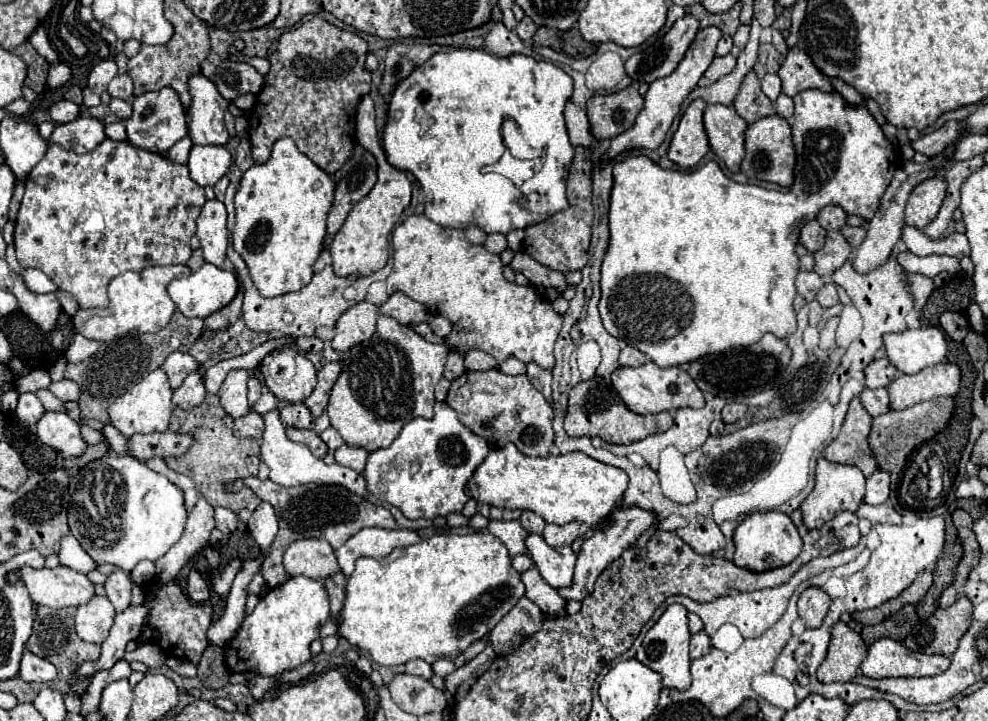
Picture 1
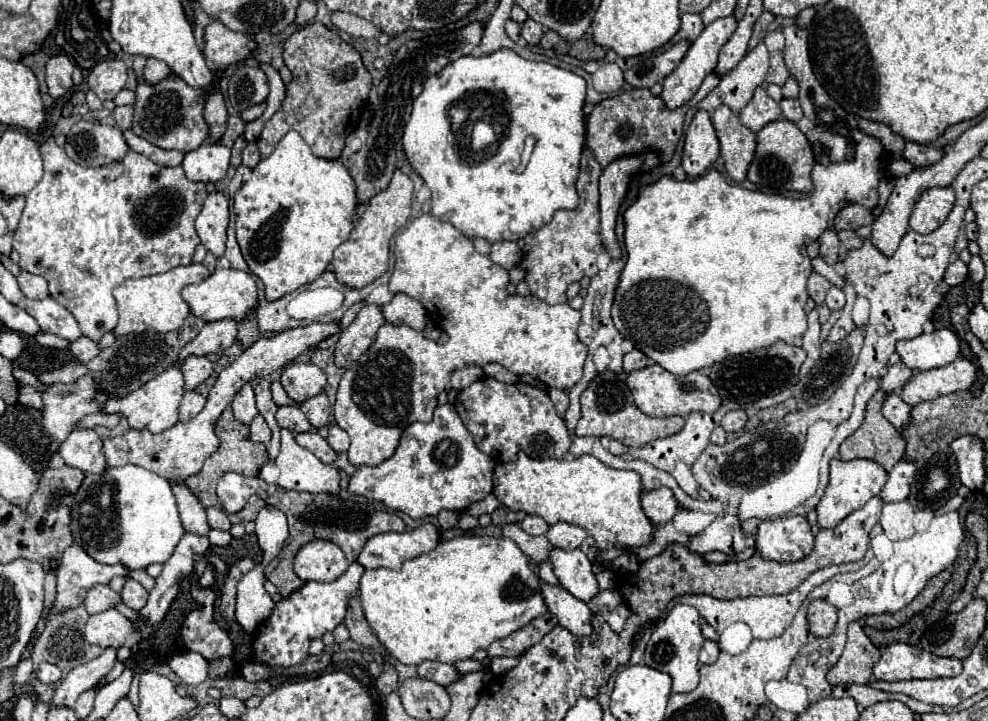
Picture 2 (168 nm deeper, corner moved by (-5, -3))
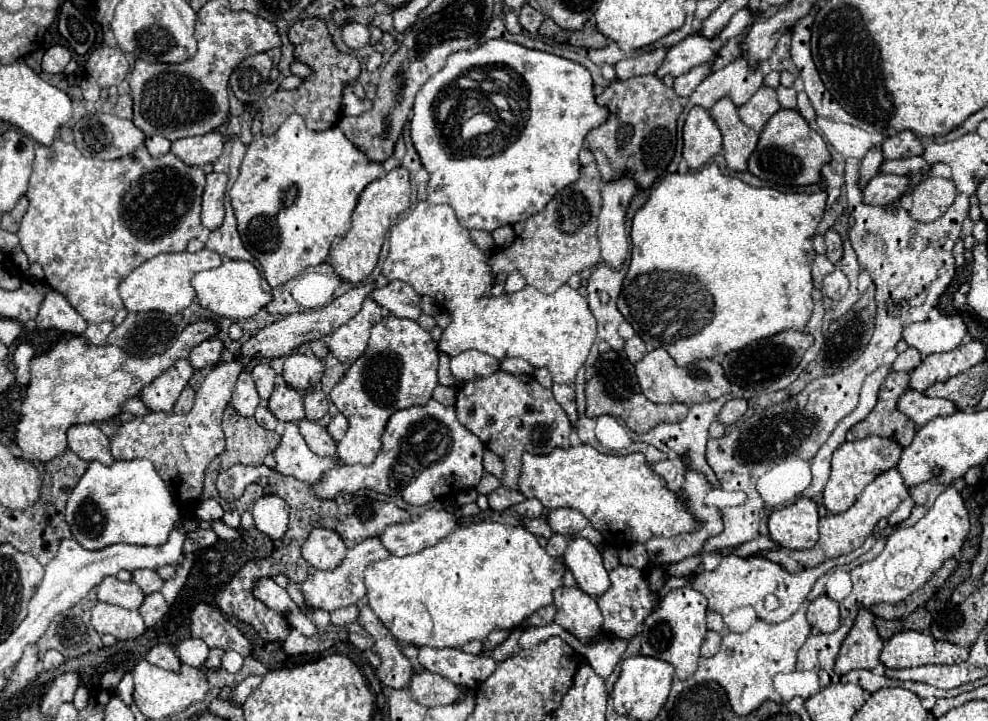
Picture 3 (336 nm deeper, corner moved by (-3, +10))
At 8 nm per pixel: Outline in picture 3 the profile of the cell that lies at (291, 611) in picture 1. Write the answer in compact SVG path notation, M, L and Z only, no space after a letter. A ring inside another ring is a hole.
M367 538L363 542L359 542L355 548L351 548L345 556L345 560L341 562L341 566L337 566L335 570L315 570L313 574L309 574L309 578L301 584L301 592L307 598L309 606L313 608L321 608L327 612L333 612L337 608L347 608L351 604L357 604L363 600L365 596L365 584L363 584L363 570L367 568L367 564L377 562L381 558L389 558L391 554L385 550L385 546L381 544L381 538Z

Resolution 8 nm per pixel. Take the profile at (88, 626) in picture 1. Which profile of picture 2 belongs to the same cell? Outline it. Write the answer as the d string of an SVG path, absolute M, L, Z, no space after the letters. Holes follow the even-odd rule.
M115 607L91 615L85 625L85 641L101 649L121 647L129 643L133 637L133 623L127 617L123 617Z

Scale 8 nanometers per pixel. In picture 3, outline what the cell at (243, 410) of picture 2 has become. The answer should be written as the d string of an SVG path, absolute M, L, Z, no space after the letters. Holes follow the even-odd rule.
M241 372L233 390L233 400L231 406L237 410L237 414L241 416L253 416L255 408L259 406L259 394L255 388L255 382L251 378L249 372Z

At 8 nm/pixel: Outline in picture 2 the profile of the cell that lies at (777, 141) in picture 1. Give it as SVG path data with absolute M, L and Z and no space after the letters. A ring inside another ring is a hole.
M777 119L765 125L757 133L757 149L755 157L749 165L747 179L755 183L761 189L773 189L773 191L811 191L811 167L813 167L815 155L811 149L809 139L787 119Z

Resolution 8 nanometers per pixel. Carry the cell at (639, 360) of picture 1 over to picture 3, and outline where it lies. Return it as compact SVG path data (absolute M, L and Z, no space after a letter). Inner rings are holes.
M635 334L633 338L629 338L629 340L625 342L625 354L627 354L627 358L629 358L631 362L639 362L639 360L647 354L647 346L645 346L645 342Z

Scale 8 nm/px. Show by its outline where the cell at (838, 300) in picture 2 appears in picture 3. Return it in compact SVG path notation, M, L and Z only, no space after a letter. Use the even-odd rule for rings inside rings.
M835 268L835 272L825 276L825 280L823 280L823 292L833 302L841 300L847 294L847 288L849 288L849 280L847 280L847 276L839 268Z

